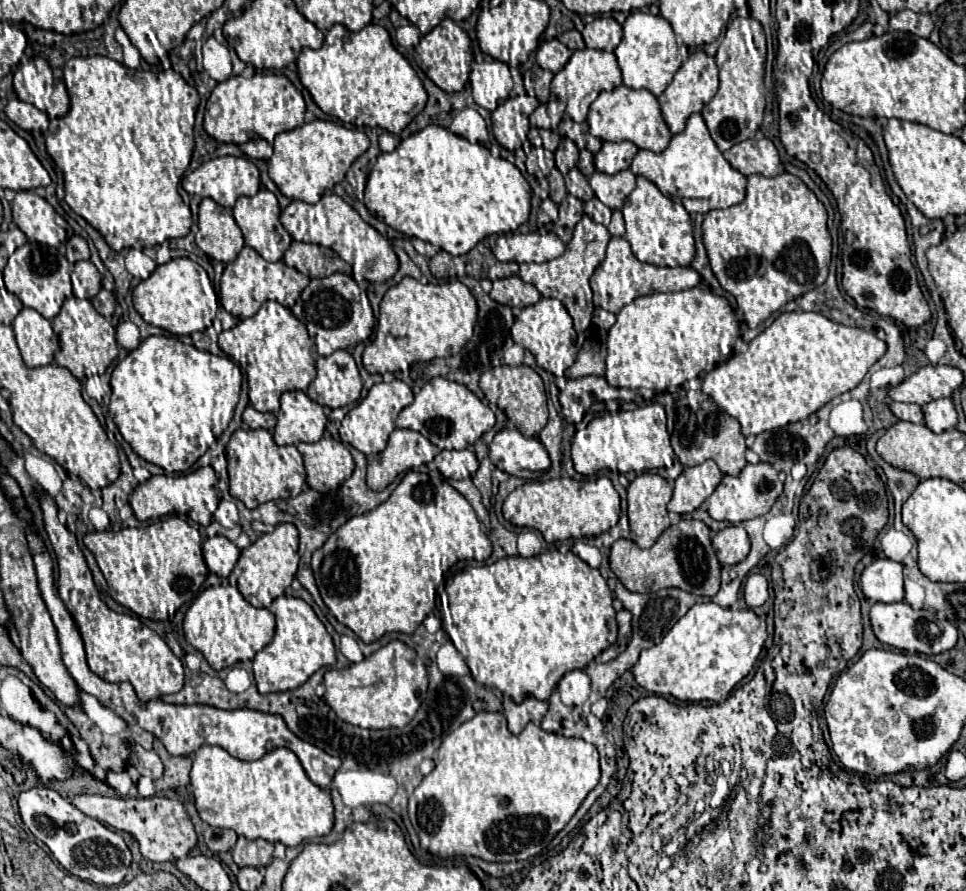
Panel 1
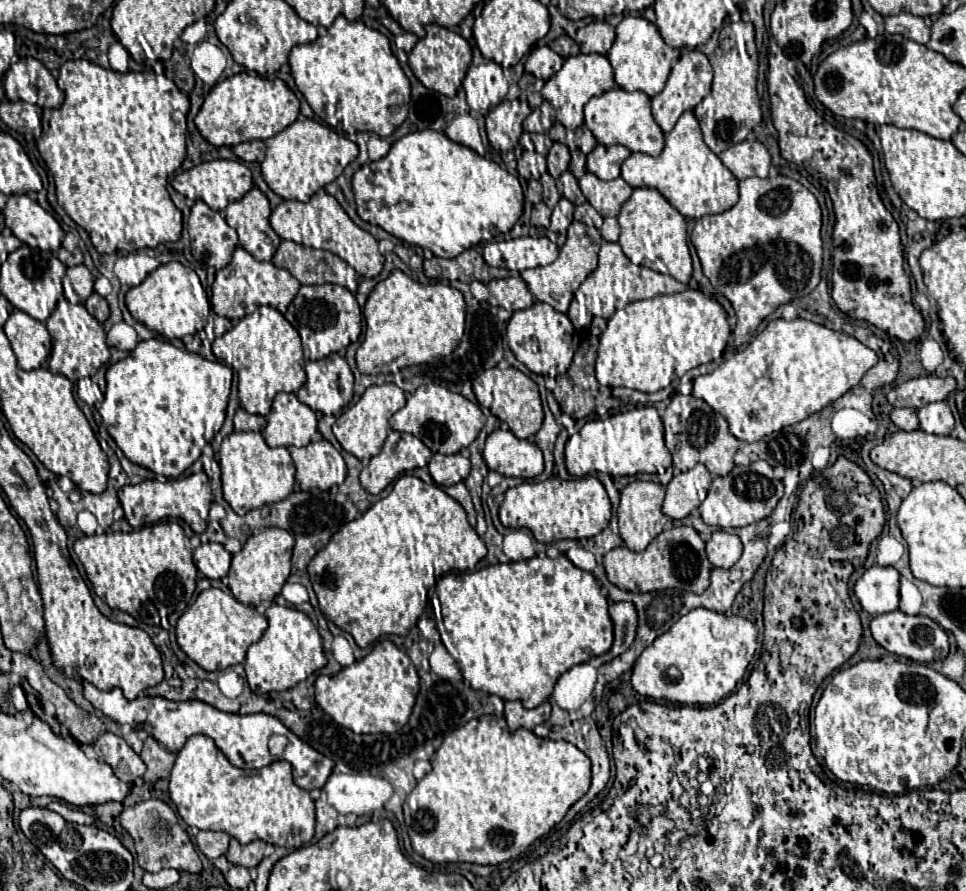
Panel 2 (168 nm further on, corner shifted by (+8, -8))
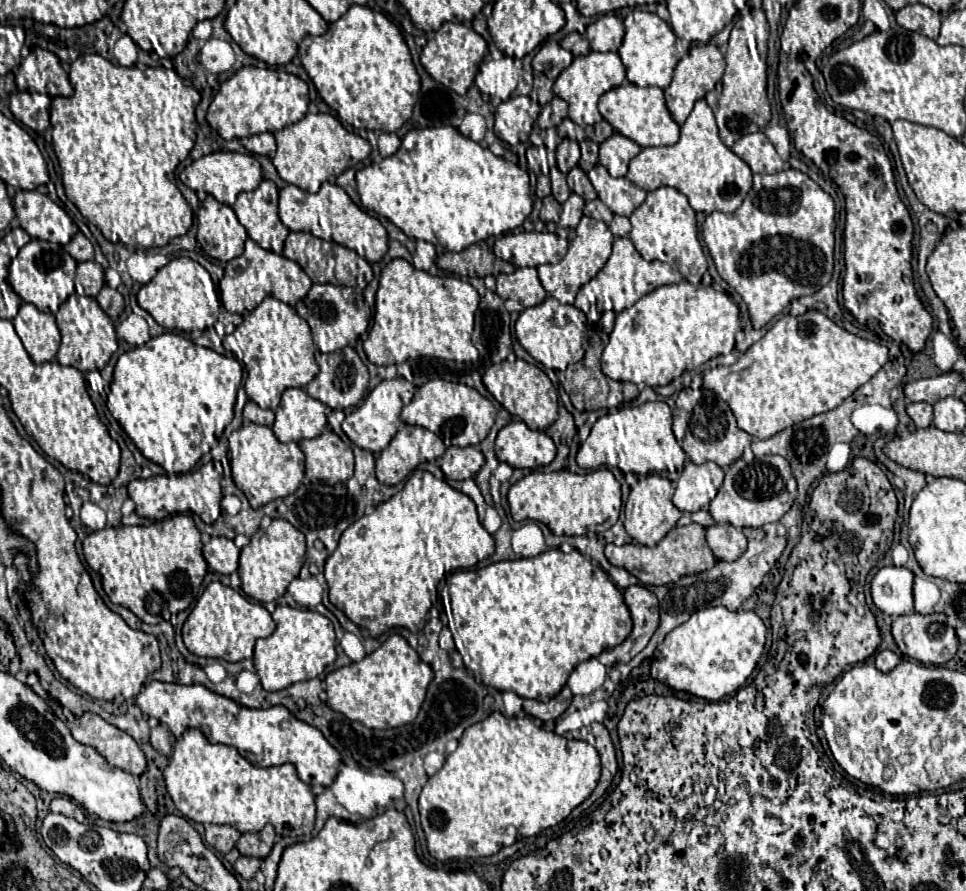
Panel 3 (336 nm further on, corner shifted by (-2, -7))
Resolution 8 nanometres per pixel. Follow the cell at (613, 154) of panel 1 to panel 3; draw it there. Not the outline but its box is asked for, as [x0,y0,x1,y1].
[600,132,642,176]

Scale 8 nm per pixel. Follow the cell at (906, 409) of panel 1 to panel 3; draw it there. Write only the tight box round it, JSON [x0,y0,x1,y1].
[906,402,932,428]

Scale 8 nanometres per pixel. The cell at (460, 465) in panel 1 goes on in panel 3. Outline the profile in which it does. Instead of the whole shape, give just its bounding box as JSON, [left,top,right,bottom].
[440,446,484,480]

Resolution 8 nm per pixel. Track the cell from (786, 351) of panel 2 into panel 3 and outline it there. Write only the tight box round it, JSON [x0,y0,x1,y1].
[704,310,888,440]

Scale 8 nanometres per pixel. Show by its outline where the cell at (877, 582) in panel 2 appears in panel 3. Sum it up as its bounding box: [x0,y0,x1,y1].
[870,566,914,616]

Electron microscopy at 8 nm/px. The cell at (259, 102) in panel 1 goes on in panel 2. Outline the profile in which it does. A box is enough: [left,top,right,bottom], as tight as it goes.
[196,73,300,147]

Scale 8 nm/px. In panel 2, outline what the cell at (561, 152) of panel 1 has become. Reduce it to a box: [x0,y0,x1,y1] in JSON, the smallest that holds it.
[546,143,570,179]

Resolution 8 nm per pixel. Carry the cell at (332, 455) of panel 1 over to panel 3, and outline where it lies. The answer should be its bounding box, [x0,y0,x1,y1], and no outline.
[298,430,352,484]

